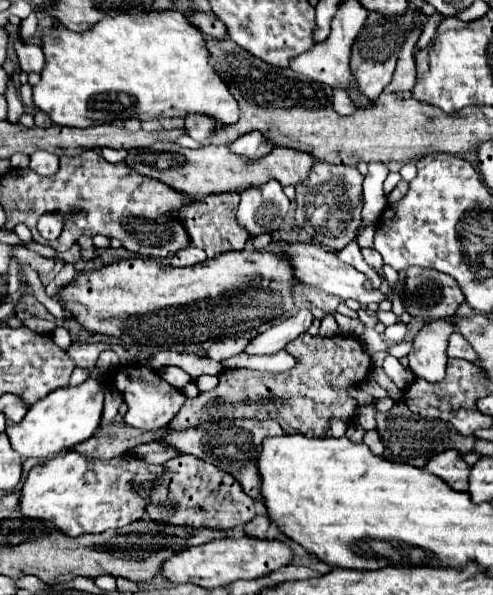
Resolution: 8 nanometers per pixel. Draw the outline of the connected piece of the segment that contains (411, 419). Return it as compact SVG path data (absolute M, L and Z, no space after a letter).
M393 406L385 414L377 414L377 432L381 436L381 442L385 446L383 458L399 464L417 464L423 466L429 460L429 454L437 454L445 448L453 448L457 452L471 452L473 450L473 438L463 438L451 424L443 420L433 418L421 418L417 414L411 414L405 406Z

